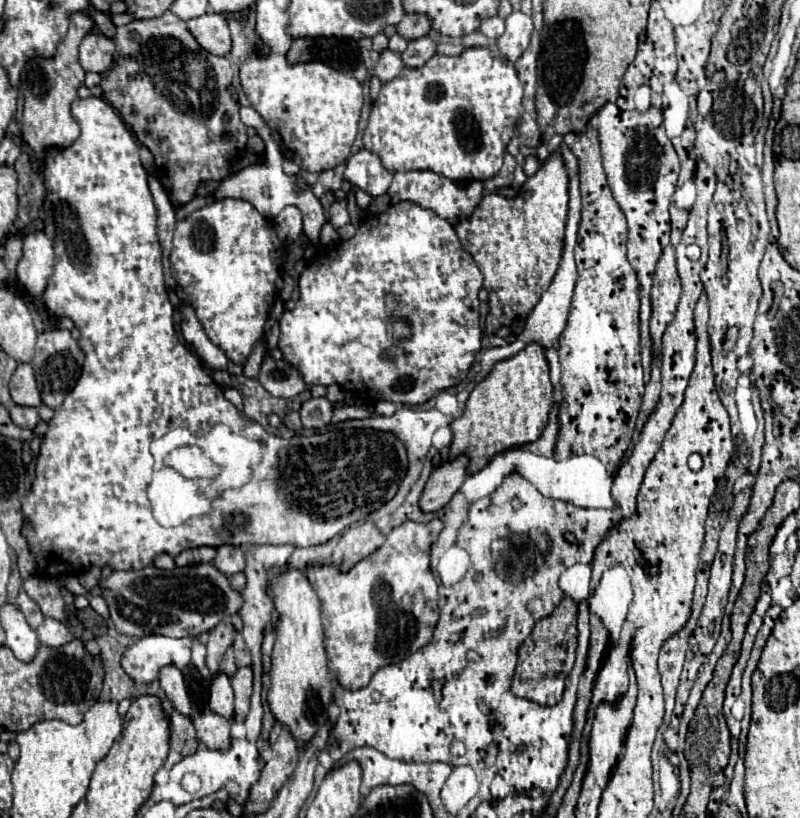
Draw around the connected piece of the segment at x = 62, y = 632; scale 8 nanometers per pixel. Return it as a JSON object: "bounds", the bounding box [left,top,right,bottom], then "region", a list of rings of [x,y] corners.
{"bounds":[36,617,74,647],"region":[[[52,617],[44,619],[44,623],[36,629],[36,633],[38,633],[40,645],[46,645],[46,647],[62,647],[74,639],[68,625],[62,625],[60,621],[54,621]]]}

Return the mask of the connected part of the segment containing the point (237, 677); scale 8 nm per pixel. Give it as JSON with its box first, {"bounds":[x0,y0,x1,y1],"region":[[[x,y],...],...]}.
{"bounds":[232,667,252,723],"region":[[[240,667],[232,675],[232,689],[236,695],[232,721],[242,723],[250,709],[250,693],[252,693],[252,667]]]}

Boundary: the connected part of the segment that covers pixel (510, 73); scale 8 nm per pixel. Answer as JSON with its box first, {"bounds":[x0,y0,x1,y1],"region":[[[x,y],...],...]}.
{"bounds":[364,47,522,179],"region":[[[468,47],[460,55],[434,55],[422,69],[404,69],[402,77],[382,85],[378,101],[374,101],[368,127],[364,131],[364,147],[378,153],[390,171],[430,169],[448,179],[480,179],[494,177],[502,167],[502,157],[514,129],[522,119],[522,83],[514,65],[506,59],[492,57],[486,47]]]}

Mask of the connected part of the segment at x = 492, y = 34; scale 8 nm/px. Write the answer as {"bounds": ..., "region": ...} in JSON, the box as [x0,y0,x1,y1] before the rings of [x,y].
{"bounds":[480,15,504,39],"region":[[[498,15],[494,17],[486,17],[482,23],[480,23],[480,31],[490,37],[490,39],[498,39],[502,33],[504,33],[504,19],[500,19]]]}

